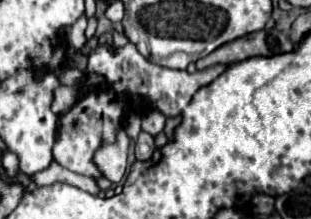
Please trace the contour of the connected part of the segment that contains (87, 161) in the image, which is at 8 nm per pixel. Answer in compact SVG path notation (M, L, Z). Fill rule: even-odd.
M131 43L123 47L97 45L87 57L87 69L83 71L83 75L101 75L105 77L105 83L99 89L87 89L67 113L59 115L53 143L53 161L81 175L89 175L95 179L103 177L93 161L93 155L99 147L115 143L117 133L125 127L127 105L133 105L141 115L157 109L165 117L181 117L191 103L191 97L201 87L215 81L223 71L227 71L227 65L215 65L191 75L187 71L167 69L147 61Z

